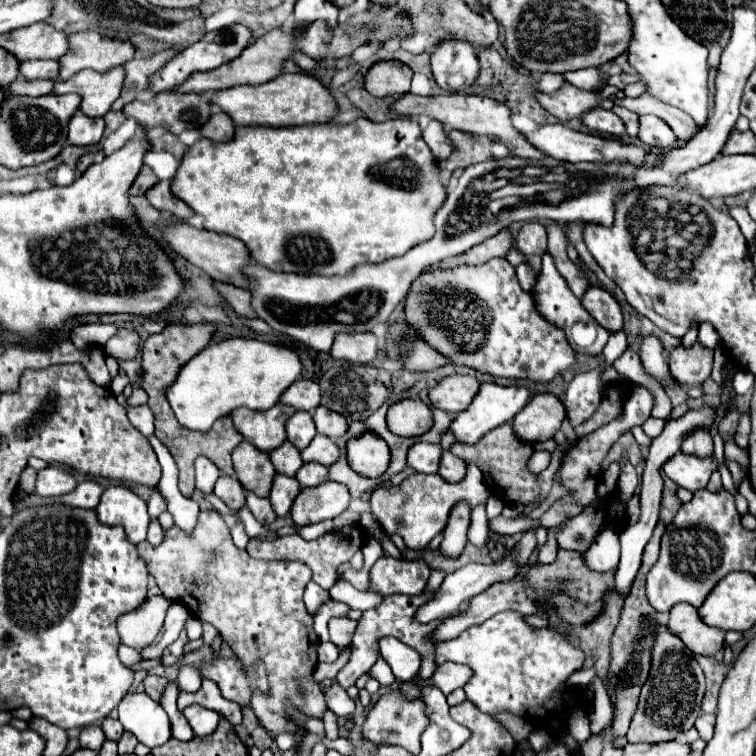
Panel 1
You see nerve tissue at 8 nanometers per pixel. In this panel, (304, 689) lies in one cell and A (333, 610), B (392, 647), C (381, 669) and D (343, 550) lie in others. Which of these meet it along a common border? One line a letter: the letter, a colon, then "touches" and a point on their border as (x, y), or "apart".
A: touches (314, 630)
B: apart
C: apart
D: touches (281, 560)

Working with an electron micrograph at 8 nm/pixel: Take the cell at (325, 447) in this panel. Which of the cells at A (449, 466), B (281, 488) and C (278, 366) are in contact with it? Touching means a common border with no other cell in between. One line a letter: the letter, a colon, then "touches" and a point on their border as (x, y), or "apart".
A: apart
B: apart
C: apart

